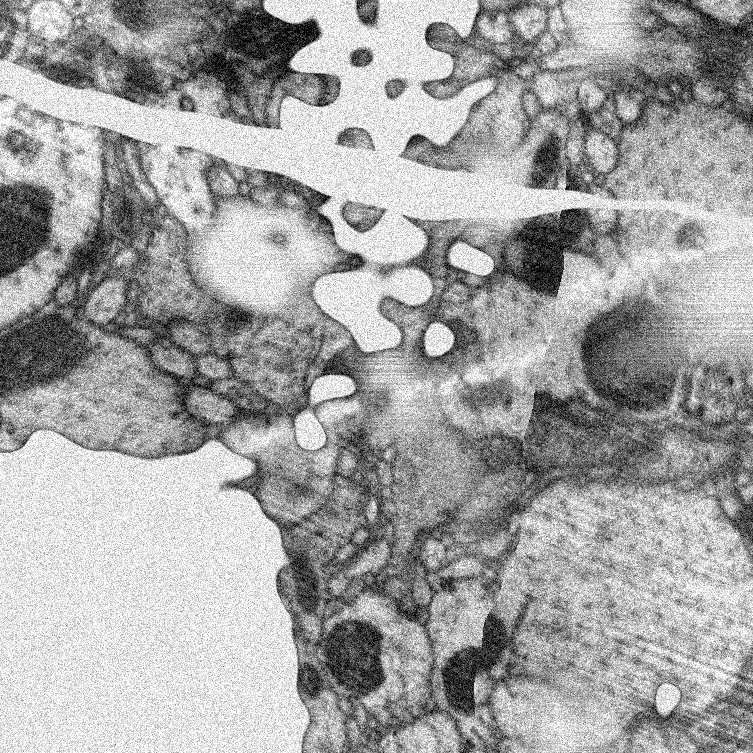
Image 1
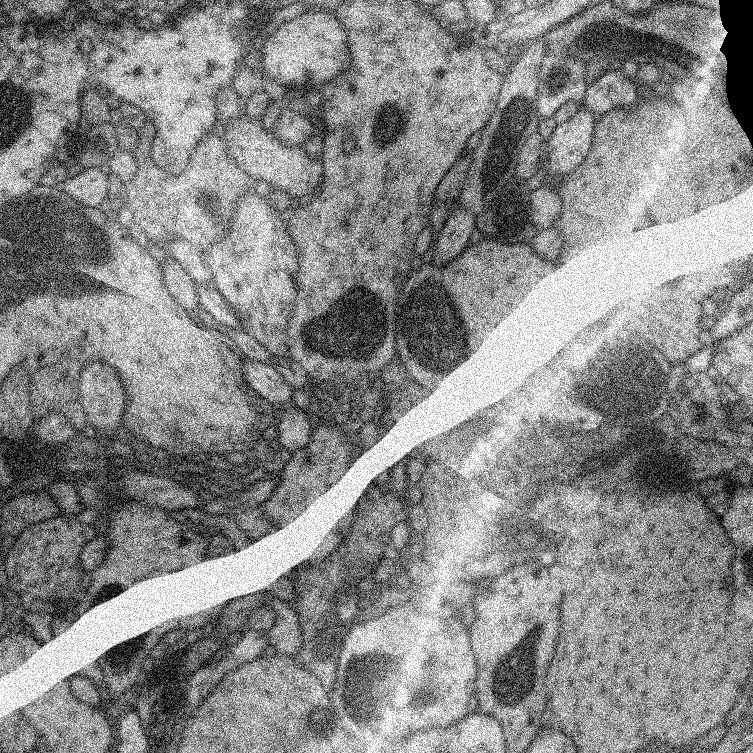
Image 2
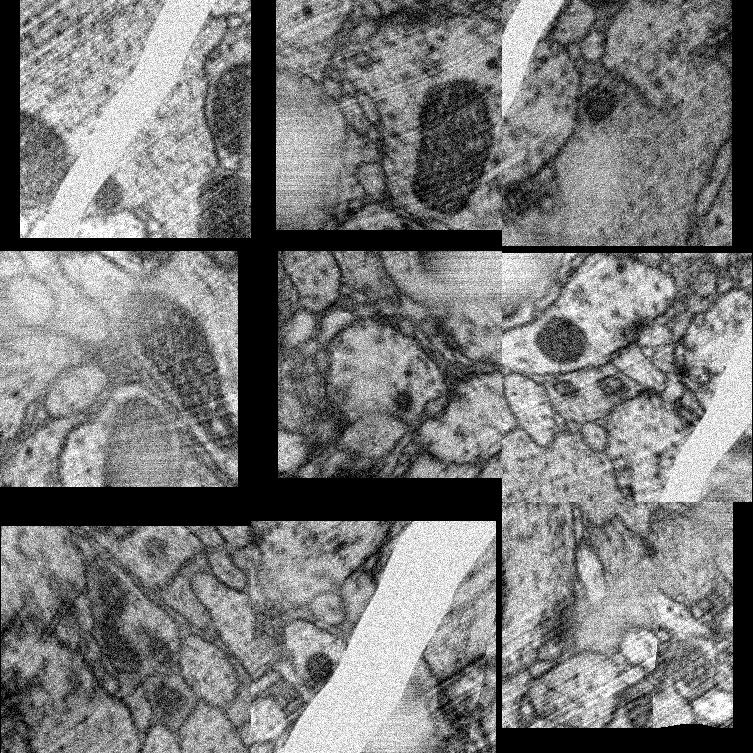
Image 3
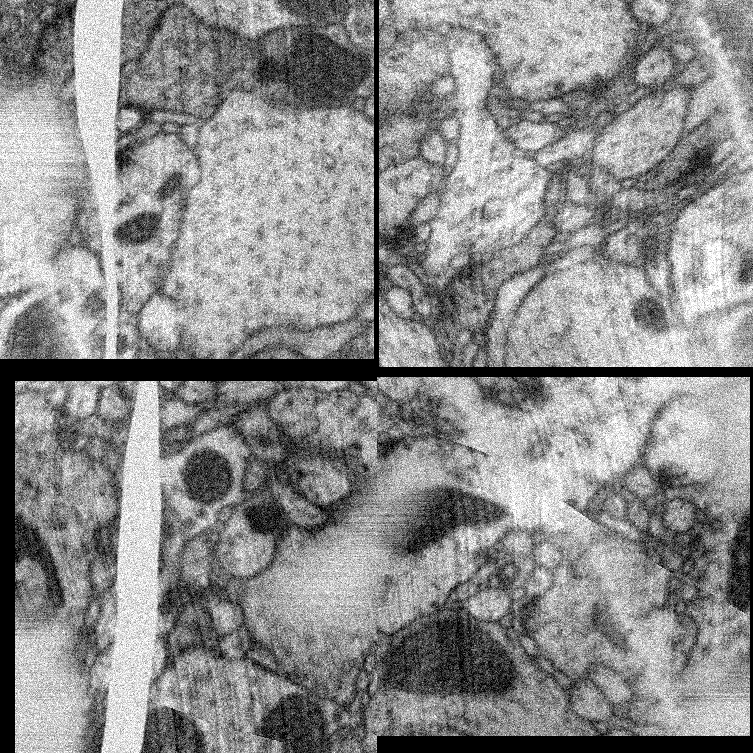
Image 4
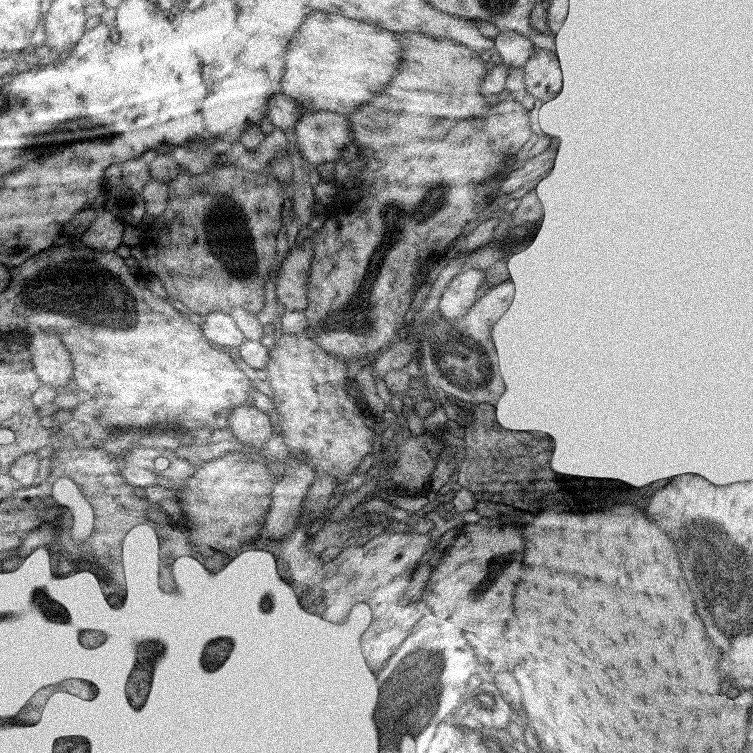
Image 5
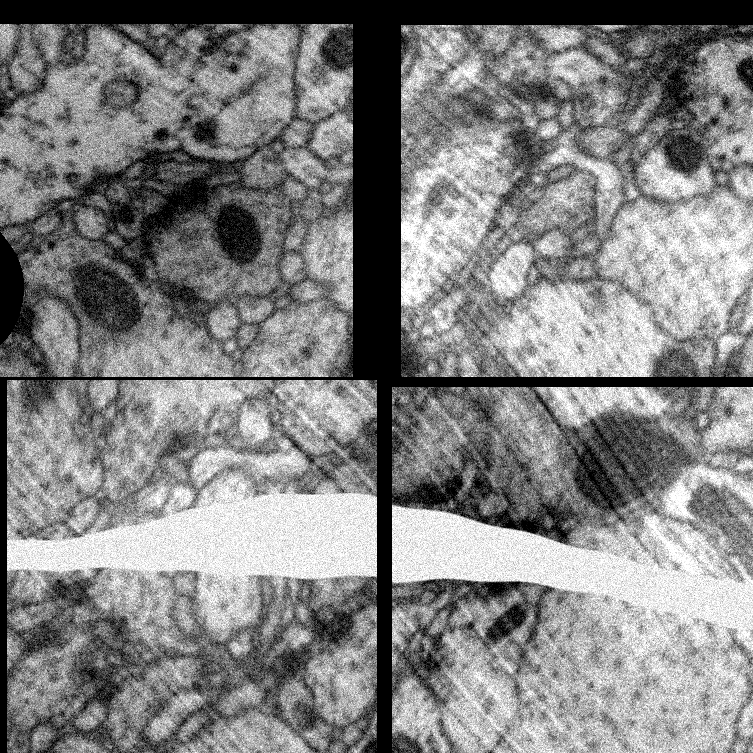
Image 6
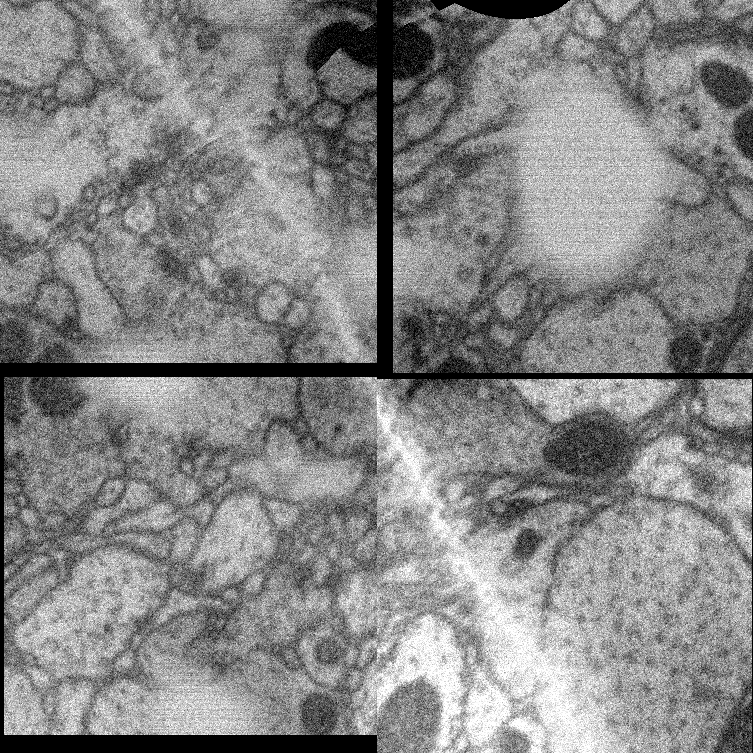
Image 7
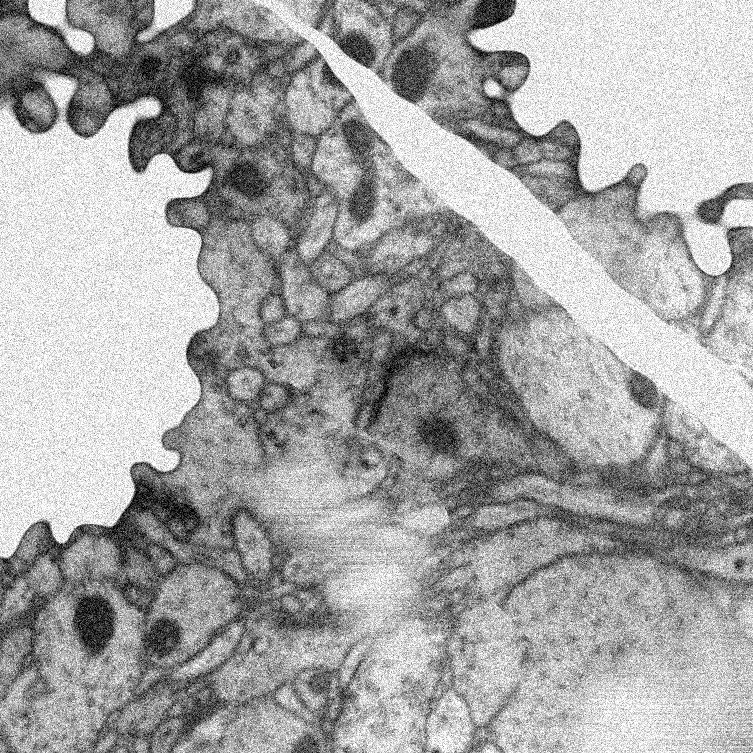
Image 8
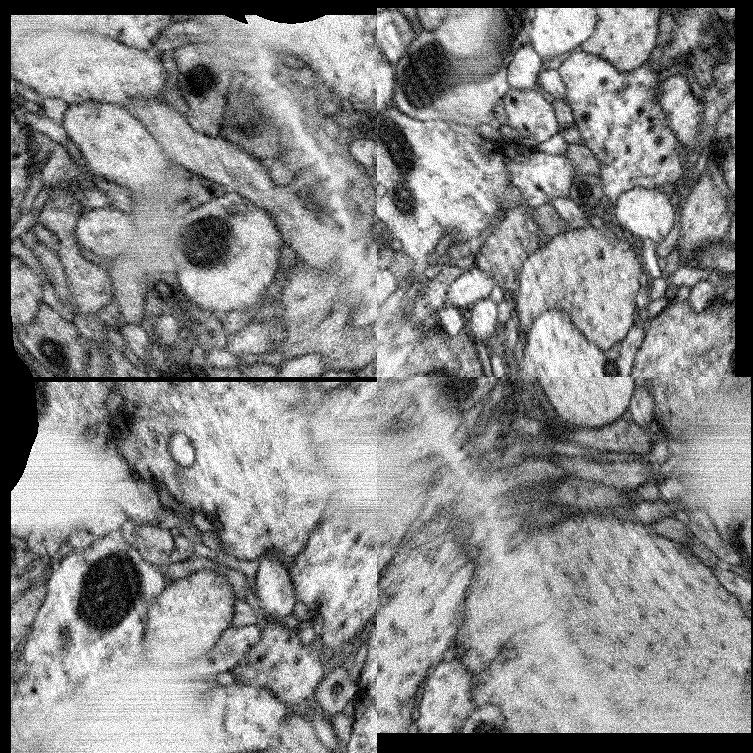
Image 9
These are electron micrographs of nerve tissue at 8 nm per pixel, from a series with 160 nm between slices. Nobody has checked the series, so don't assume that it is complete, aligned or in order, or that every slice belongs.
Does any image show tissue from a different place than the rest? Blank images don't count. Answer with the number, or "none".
3

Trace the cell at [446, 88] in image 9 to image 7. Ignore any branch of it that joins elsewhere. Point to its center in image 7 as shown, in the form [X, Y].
[520, 70]

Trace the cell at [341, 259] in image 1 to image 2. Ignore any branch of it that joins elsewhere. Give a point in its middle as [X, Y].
[254, 150]

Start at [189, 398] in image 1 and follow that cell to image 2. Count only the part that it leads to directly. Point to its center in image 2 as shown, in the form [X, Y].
[266, 382]

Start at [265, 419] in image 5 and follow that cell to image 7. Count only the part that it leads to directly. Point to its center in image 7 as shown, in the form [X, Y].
[283, 448]

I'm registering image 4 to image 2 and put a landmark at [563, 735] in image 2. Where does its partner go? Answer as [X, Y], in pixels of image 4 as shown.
[180, 292]

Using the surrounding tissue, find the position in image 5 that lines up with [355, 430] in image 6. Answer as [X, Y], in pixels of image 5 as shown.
[354, 462]

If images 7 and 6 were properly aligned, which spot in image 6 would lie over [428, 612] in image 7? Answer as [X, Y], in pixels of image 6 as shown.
[406, 670]

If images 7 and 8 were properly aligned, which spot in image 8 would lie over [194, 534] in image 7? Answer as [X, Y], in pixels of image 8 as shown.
[164, 586]

